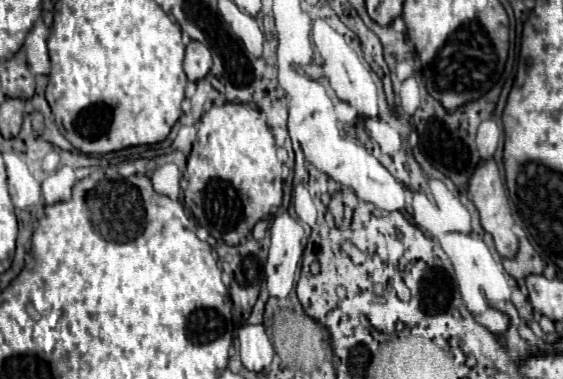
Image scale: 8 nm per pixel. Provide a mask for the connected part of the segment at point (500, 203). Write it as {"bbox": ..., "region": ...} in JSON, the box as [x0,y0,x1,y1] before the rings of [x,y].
{"bbox":[468,160,518,258],"region":[[[482,160],[476,166],[476,172],[472,172],[470,182],[468,182],[468,196],[470,196],[470,200],[474,202],[474,206],[480,212],[482,228],[488,234],[492,234],[498,254],[504,256],[504,258],[512,258],[516,254],[516,250],[518,250],[518,238],[512,232],[514,220],[512,220],[508,198],[506,198],[506,188],[502,184],[502,178],[500,178],[500,172],[498,172],[498,166],[496,166],[494,160]]]}

